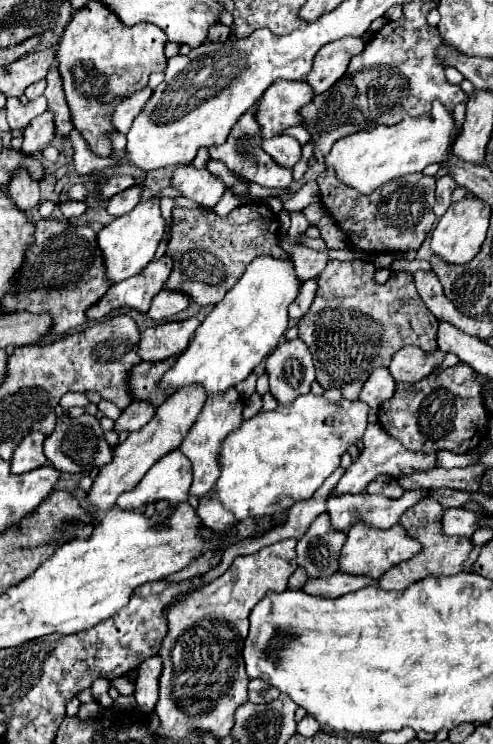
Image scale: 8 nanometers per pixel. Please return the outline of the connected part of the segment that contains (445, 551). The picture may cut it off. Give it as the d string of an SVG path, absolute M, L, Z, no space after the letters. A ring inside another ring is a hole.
M422 499L420 503L416 503L414 507L410 507L400 523L406 527L406 531L418 539L422 543L422 553L414 555L410 561L404 561L402 565L396 565L394 569L386 571L380 577L380 587L386 591L398 591L398 589L406 589L408 585L428 577L428 575L456 575L462 571L464 561L468 559L470 551L472 551L472 541L470 537L448 537L444 533L440 533L440 517L444 515L444 507L436 501L436 499Z

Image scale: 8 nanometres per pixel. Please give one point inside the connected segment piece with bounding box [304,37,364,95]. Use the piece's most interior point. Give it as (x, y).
(331, 62)

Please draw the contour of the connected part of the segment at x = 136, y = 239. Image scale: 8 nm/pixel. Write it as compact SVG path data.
M140 201L130 213L116 217L110 225L106 225L98 233L98 245L104 253L104 263L106 263L106 277L112 283L118 283L122 279L138 275L152 259L156 253L156 247L160 239L166 233L166 219L162 217L160 211L160 201Z

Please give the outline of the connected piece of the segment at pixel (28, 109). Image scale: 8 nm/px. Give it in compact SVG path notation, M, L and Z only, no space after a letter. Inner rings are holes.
M36 97L34 101L22 105L20 99L8 99L6 103L6 113L8 113L8 125L10 129L24 129L34 117L44 113L48 109L46 97Z

